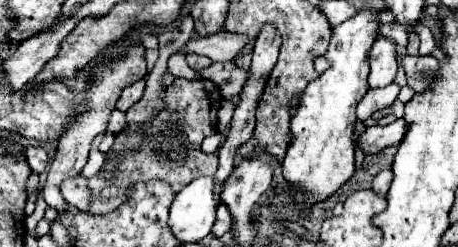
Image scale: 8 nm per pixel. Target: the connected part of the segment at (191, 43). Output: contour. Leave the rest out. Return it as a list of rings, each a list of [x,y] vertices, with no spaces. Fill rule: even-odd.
[[[219,31],[207,37],[193,35],[177,53],[205,55],[211,61],[231,61],[241,51],[241,47],[245,47],[245,43],[247,39],[243,39],[243,35],[231,35],[231,33]]]

